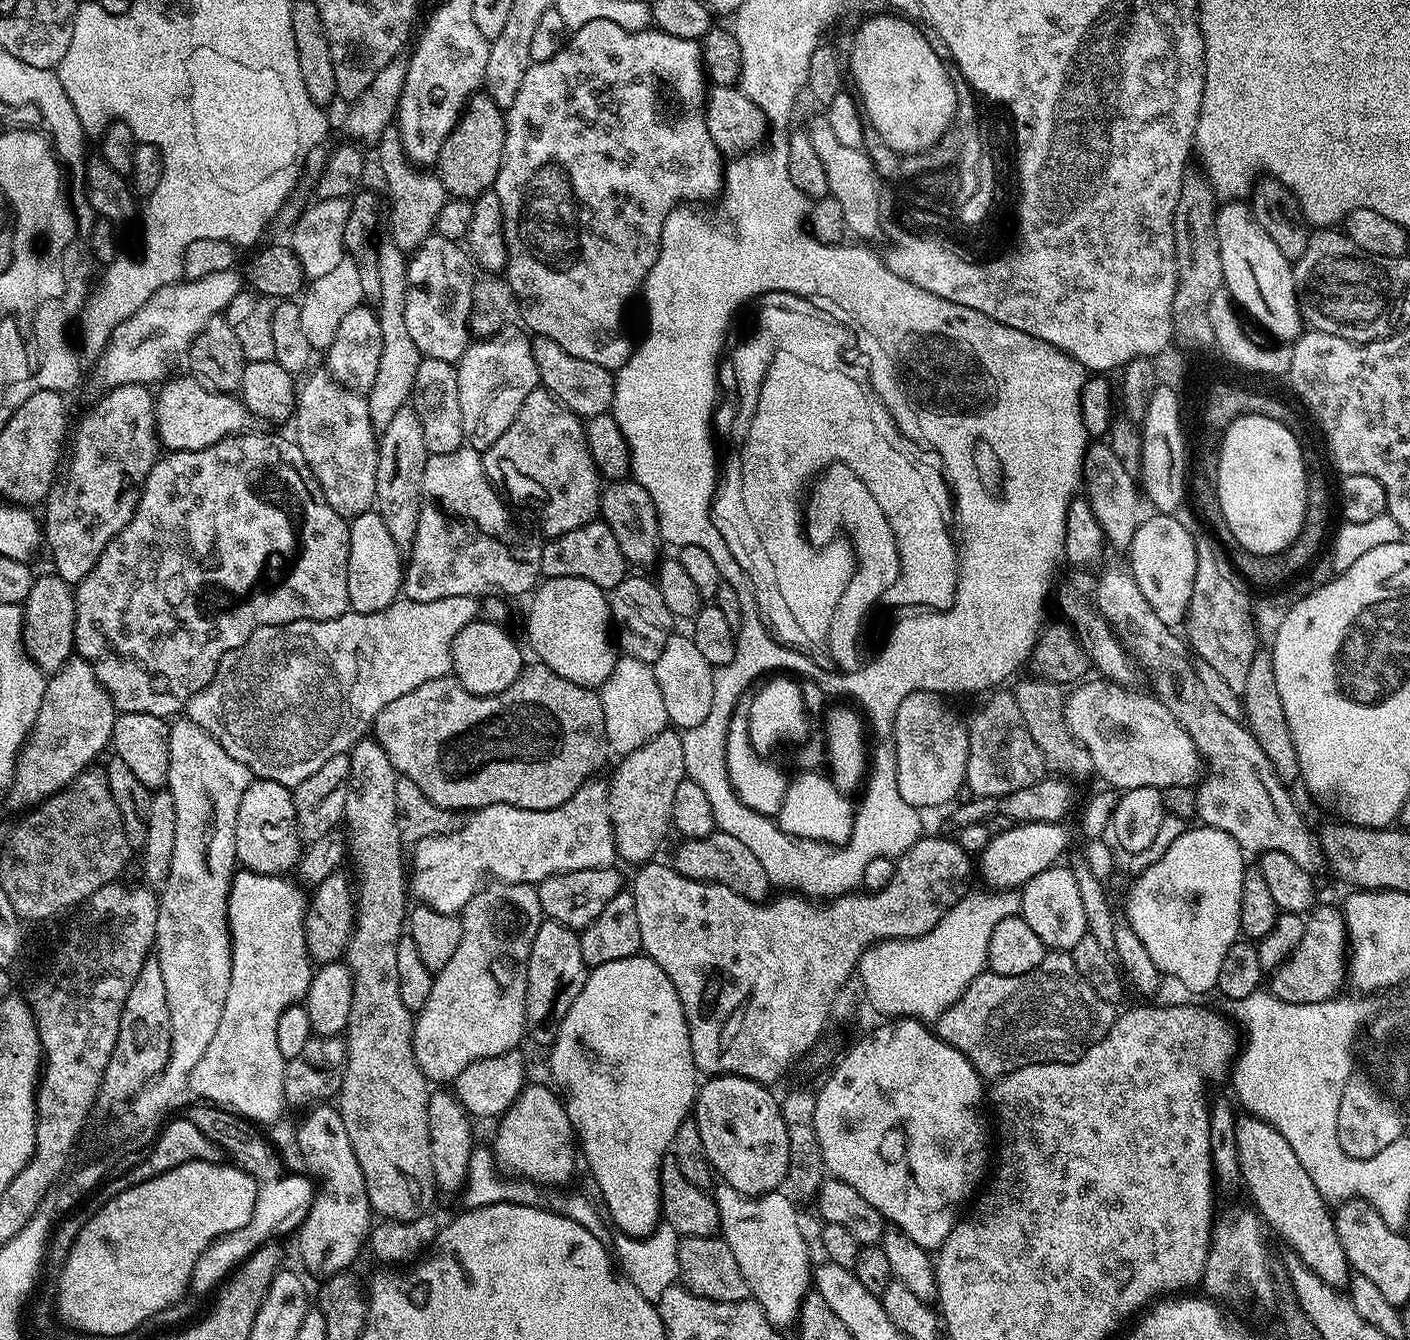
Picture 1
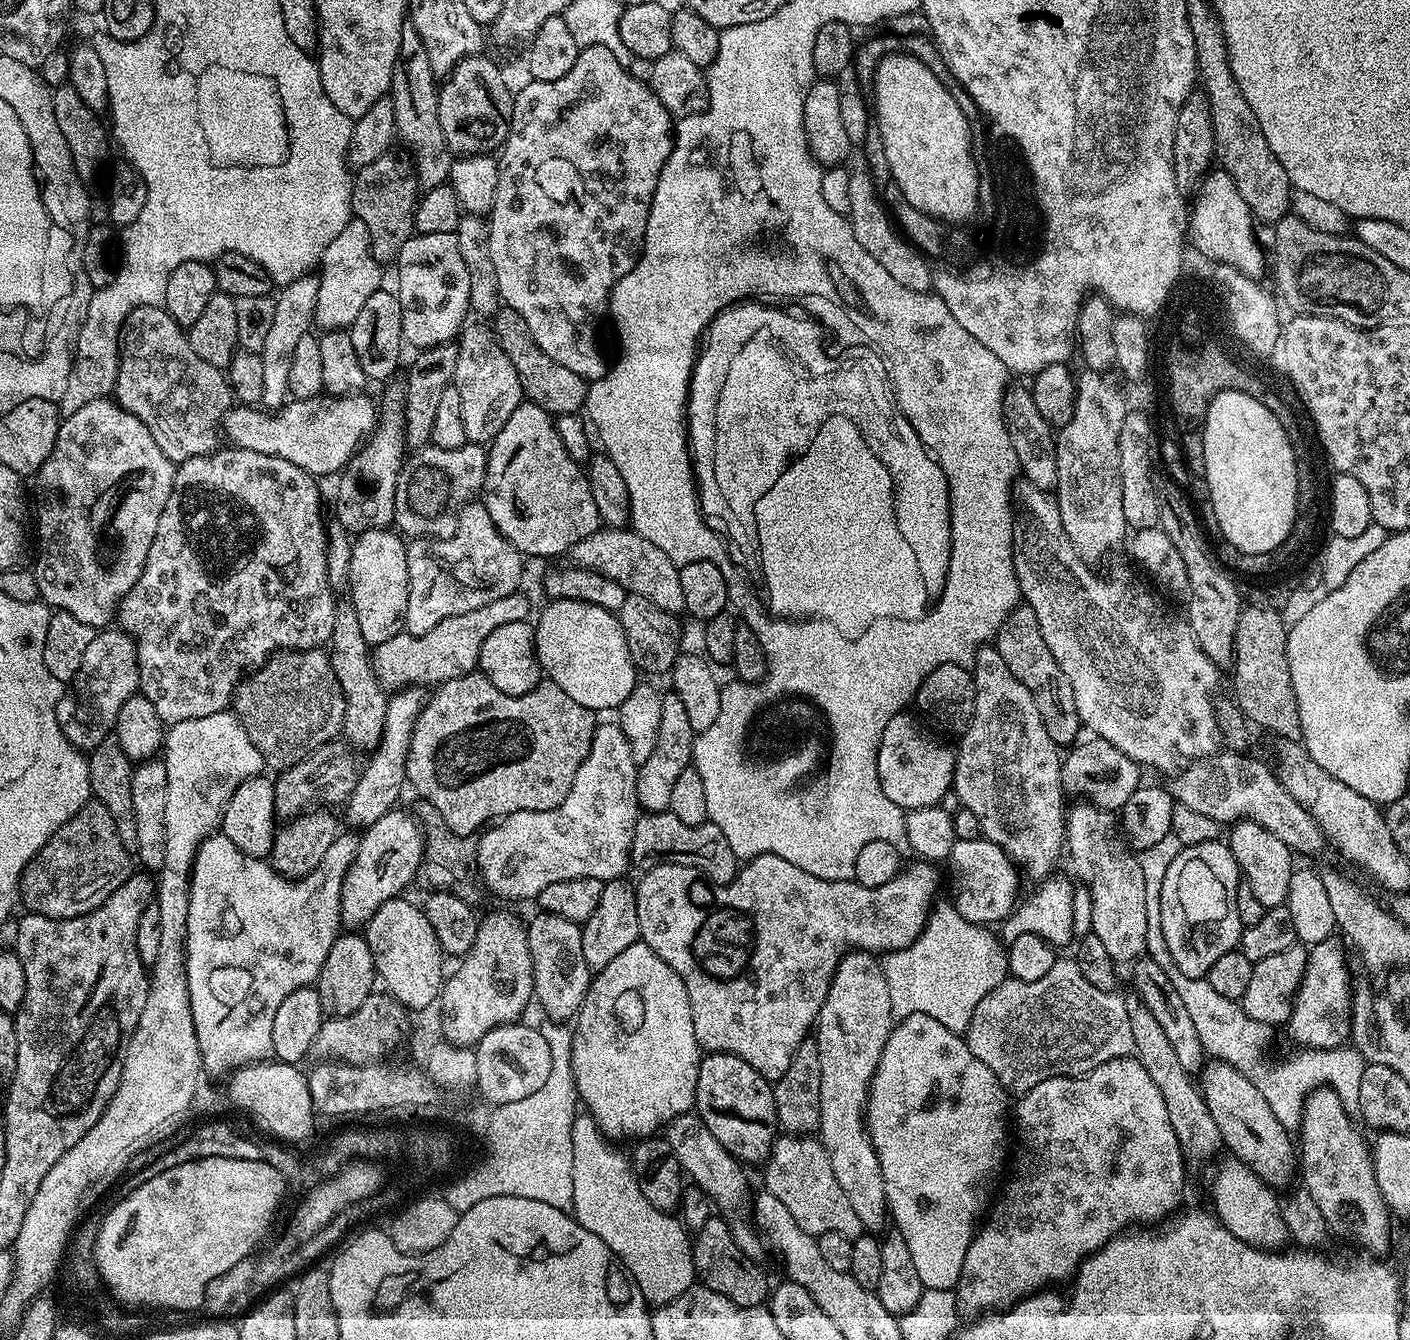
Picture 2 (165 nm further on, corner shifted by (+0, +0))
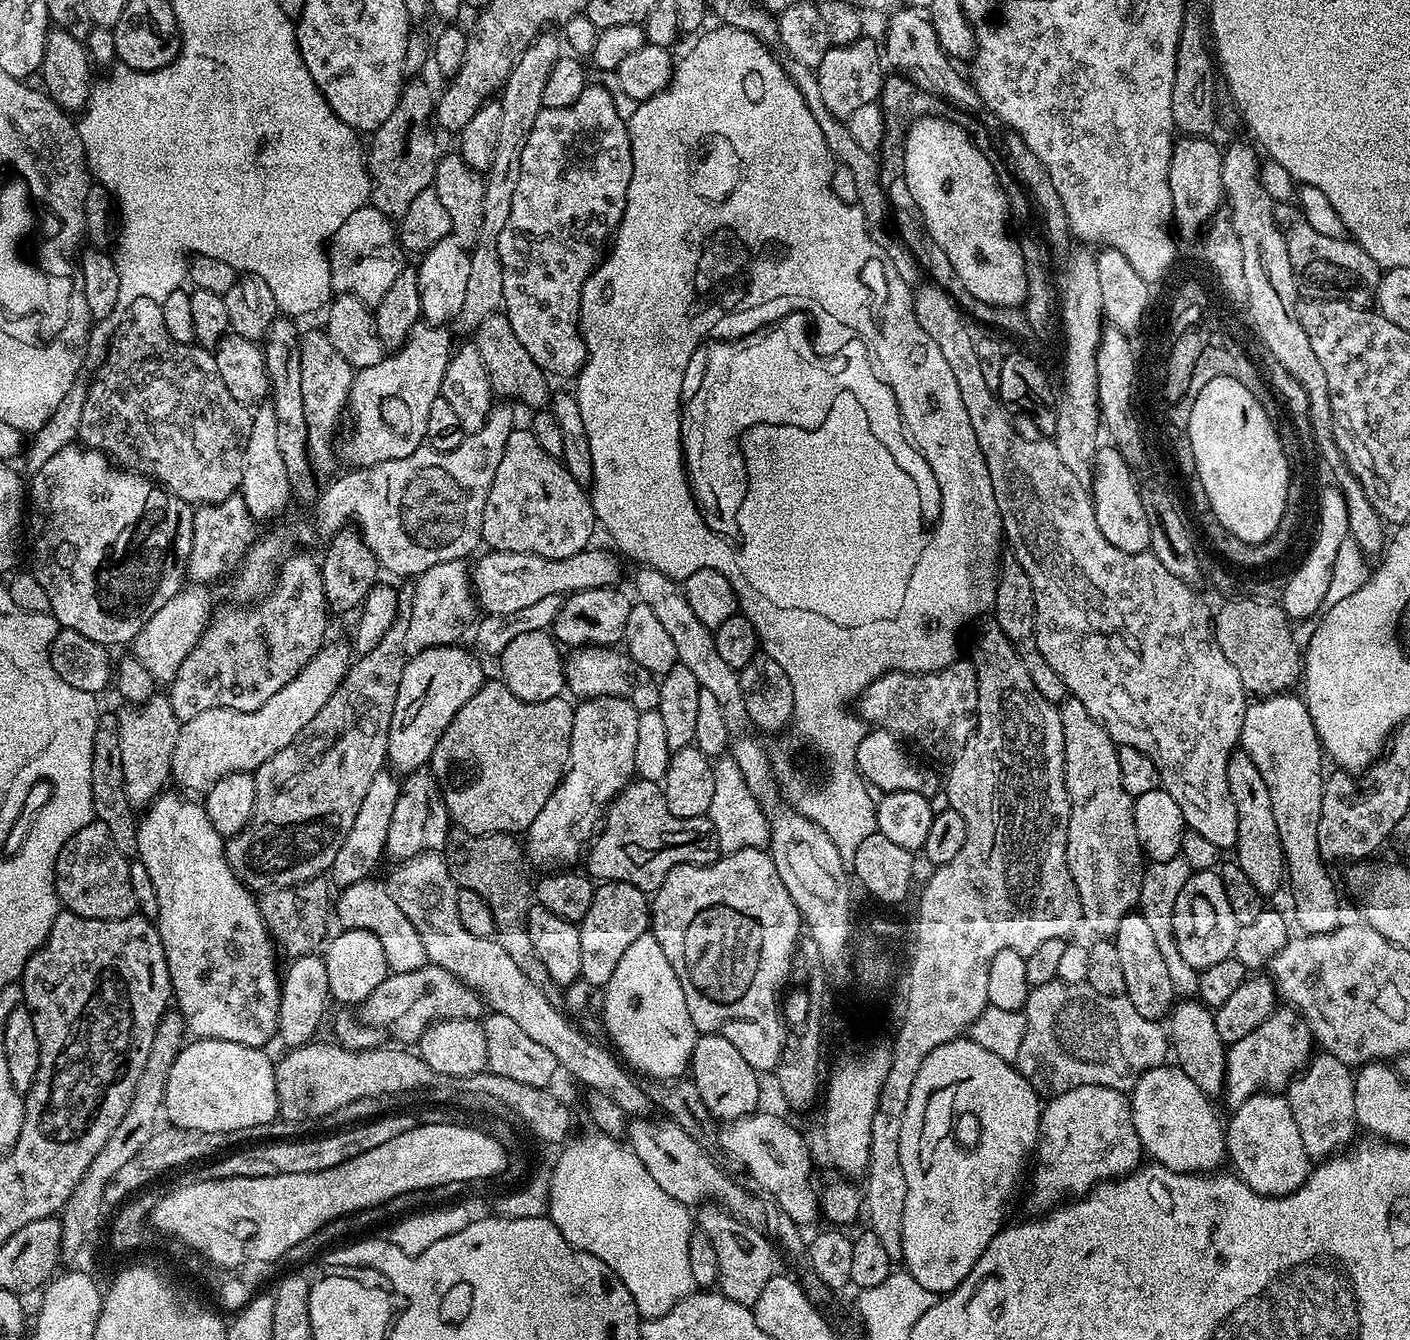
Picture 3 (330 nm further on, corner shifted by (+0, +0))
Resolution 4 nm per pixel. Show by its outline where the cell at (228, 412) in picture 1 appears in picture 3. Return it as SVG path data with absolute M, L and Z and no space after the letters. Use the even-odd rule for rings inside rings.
M417 322L402 347L389 351L375 366L366 366L353 375L347 407L350 416L352 412L352 437L344 448L345 454L353 460L353 465L369 468L378 462L406 458L414 454L414 450L425 447L426 421L430 406L434 403L434 398L441 396L442 374L446 374L448 359L454 351L453 333L448 333L448 330L438 324Z

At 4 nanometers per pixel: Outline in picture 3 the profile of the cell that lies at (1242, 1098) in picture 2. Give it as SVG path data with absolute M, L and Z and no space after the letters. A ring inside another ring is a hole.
M1196 998L1181 999L1167 1017L1166 1031L1175 1067L1180 1068L1186 1078L1192 1079L1194 1086L1198 1086L1198 1090L1205 1092L1209 1098L1219 1097L1224 1089L1228 1054L1222 1038L1218 1038L1213 1009L1201 1004Z

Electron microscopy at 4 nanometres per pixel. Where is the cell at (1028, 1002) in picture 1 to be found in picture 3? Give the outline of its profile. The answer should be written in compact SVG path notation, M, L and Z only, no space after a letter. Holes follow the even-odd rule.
M1058 979L1046 982L1042 986L1031 989L1028 993L1028 1000L1025 1002L1022 1014L1026 1018L1026 1034L1022 1038L1022 1046L1018 1050L1014 1061L1015 1068L1029 1081L1040 1094L1045 1094L1049 1097L1062 1094L1066 1090L1074 1090L1078 1086L1106 1086L1113 1088L1122 1093L1127 1093L1138 1082L1138 1078L1146 1070L1157 1068L1159 1064L1165 1063L1170 1056L1170 1041L1168 1033L1157 1021L1150 1018L1142 1018L1142 1014L1138 1014L1138 1010L1134 1010L1134 1006L1129 1002L1127 996L1103 996L1098 994L1098 990L1094 990L1087 984L1064 984Z

